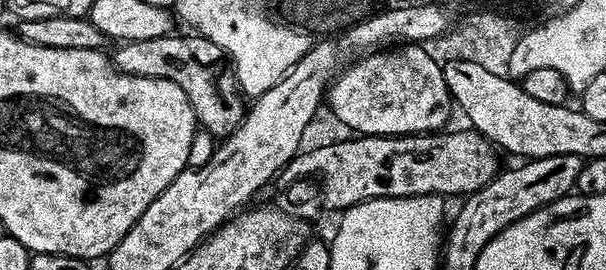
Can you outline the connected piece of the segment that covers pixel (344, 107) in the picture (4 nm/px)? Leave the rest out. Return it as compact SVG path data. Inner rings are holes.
M402 44L391 46L385 50L371 52L370 55L361 57L349 65L345 70L334 77L333 84L328 89L328 108L330 112L346 128L351 128L351 133L363 136L412 136L415 134L430 134L435 131L434 123L439 120L442 126L446 123L454 103L450 96L442 64L434 61L426 53L427 49L420 44ZM430 88L438 88L438 116L430 109L430 99L434 92Z

